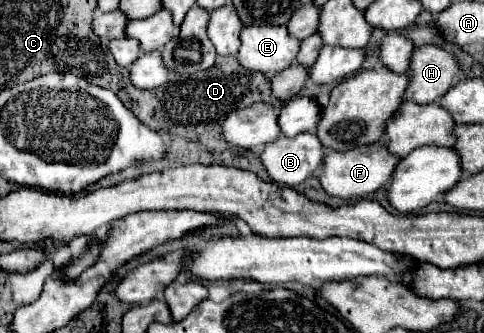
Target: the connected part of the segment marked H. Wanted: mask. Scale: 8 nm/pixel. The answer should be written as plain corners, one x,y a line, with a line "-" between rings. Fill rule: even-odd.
422,45
410,57
410,83
404,91
404,101
436,103
460,75
460,65
454,55
436,45

